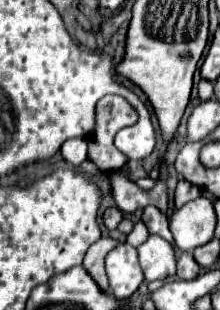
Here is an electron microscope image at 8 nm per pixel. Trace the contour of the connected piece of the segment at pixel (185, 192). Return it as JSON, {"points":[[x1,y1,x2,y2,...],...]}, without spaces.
{"points":[[180,180,176,186,176,192,174,192,174,208,180,208,182,204,194,200,196,196,198,196,198,188,186,180]]}

